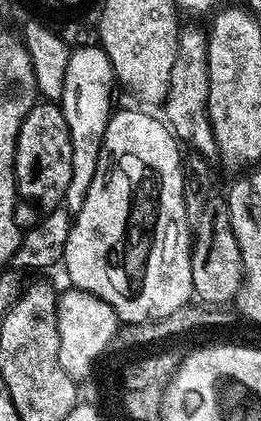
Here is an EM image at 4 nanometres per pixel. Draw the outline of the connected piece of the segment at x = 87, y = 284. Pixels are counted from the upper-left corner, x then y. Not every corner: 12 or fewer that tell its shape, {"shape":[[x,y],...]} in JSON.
{"shape":[[111,113],[60,259],[123,323],[194,297],[183,151]]}

